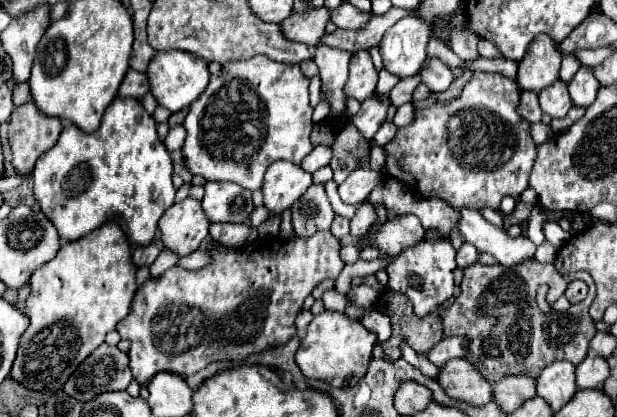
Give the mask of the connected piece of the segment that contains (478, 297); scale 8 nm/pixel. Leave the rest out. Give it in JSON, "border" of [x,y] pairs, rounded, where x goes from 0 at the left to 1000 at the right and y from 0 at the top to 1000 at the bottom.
{"border":[[[854,621],[854,631],[841,631],[835,640],[770,631],[754,645],[747,707],[715,751],[718,794],[724,808],[754,803],[763,813],[757,866],[767,871],[793,918],[806,918],[825,899],[870,904],[880,880],[909,861],[938,875],[955,842],[955,818],[968,799],[964,770],[955,755],[955,731],[964,712],[958,659],[948,650],[922,659],[922,669],[945,669],[955,703],[942,727],[925,731],[919,746],[877,755],[867,727],[867,698],[877,679],[916,669],[916,659],[900,650],[896,631],[874,631],[870,621]]]}

